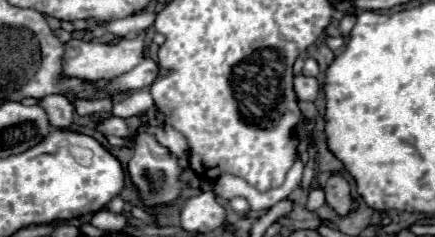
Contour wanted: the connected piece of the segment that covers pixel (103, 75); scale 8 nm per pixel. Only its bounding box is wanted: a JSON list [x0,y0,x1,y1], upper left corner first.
[63,33,145,81]

